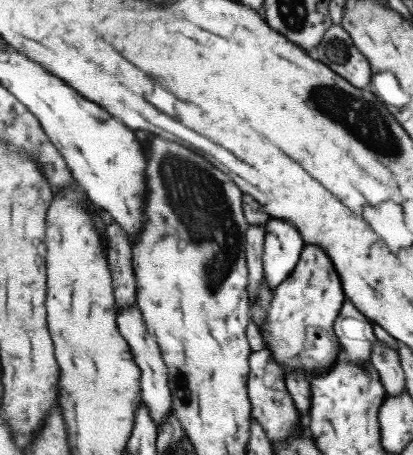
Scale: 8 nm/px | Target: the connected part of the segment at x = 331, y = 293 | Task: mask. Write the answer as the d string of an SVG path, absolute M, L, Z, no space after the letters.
M306 244L294 273L275 289L269 318L263 325L265 346L273 352L273 358L283 368L285 377L289 376L291 370L305 370L315 377L334 365L342 352L333 333L333 321L345 296L342 280L329 256L319 244Z

